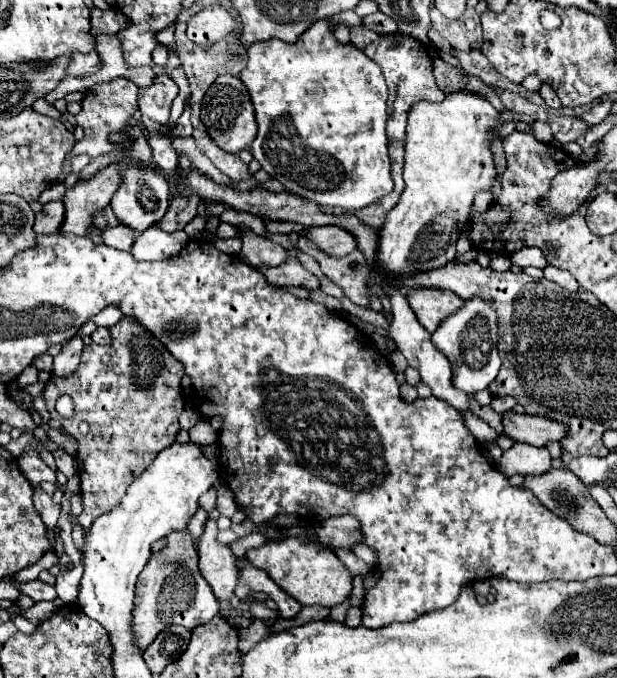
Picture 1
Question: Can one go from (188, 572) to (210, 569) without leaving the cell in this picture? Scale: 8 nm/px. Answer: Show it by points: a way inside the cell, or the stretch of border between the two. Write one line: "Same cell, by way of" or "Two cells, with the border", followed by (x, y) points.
Two cells, with the border (198, 549), (198, 566), (201, 575), (211, 586), (215, 597), (218, 599), (221, 613)

